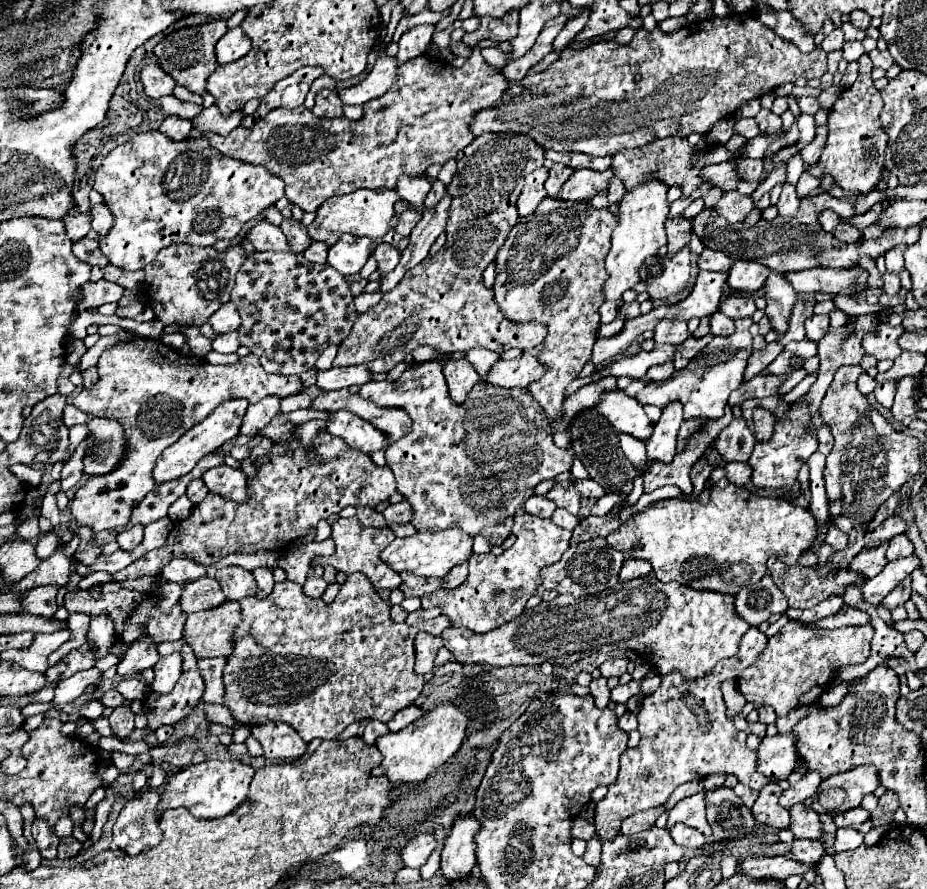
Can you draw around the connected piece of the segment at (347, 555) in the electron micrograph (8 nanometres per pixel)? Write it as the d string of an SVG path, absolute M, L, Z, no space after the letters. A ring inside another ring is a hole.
M349 517L349 519L337 519L333 525L333 541L335 541L335 553L331 556L315 556L312 558L310 567L314 565L333 565L337 571L345 573L345 575L351 575L355 571L361 571L369 577L369 581L373 583L375 589L395 589L401 585L401 577L397 571L389 569L381 559L379 559L379 553L395 539L393 531L391 529L373 529L373 527L363 527L355 517Z

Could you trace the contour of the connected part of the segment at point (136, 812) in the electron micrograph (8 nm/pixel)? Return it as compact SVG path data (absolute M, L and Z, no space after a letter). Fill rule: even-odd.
M149 789L123 805L113 825L113 839L119 849L125 849L129 855L139 855L146 847L153 848L162 841L157 819L159 801L161 795Z

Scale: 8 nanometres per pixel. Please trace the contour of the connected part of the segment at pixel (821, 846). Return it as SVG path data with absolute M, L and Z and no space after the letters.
M809 839L809 841L793 841L791 847L791 859L803 863L803 865L811 865L817 867L821 863L821 859L825 857L825 843L819 839Z

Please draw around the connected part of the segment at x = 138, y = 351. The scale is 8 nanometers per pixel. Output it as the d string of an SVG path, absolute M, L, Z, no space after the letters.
M135 337L129 343L117 343L117 345L109 347L107 351L103 351L103 355L99 357L99 363L97 363L97 371L99 371L97 385L93 385L87 391L81 391L73 399L73 405L93 417L107 417L107 419L115 419L117 423L121 423L121 427L125 431L127 451L123 455L123 461L119 461L119 465L111 473L89 477L89 481L81 489L75 491L75 497L69 505L75 521L93 531L103 531L107 527L123 527L127 523L131 509L143 499L143 495L147 495L147 491L151 491L155 487L153 467L155 467L155 461L161 455L161 451L167 449L169 445L173 445L195 423L203 421L223 399L243 397L251 403L257 403L259 399L267 397L267 395L287 397L287 395L299 393L303 389L299 375L287 377L287 375L279 375L279 373L275 373L275 375L265 373L257 355L241 357L237 363L231 363L231 365L211 365L203 357L189 357L189 355L173 351L171 347L167 347L155 339L143 339L143 337Z

